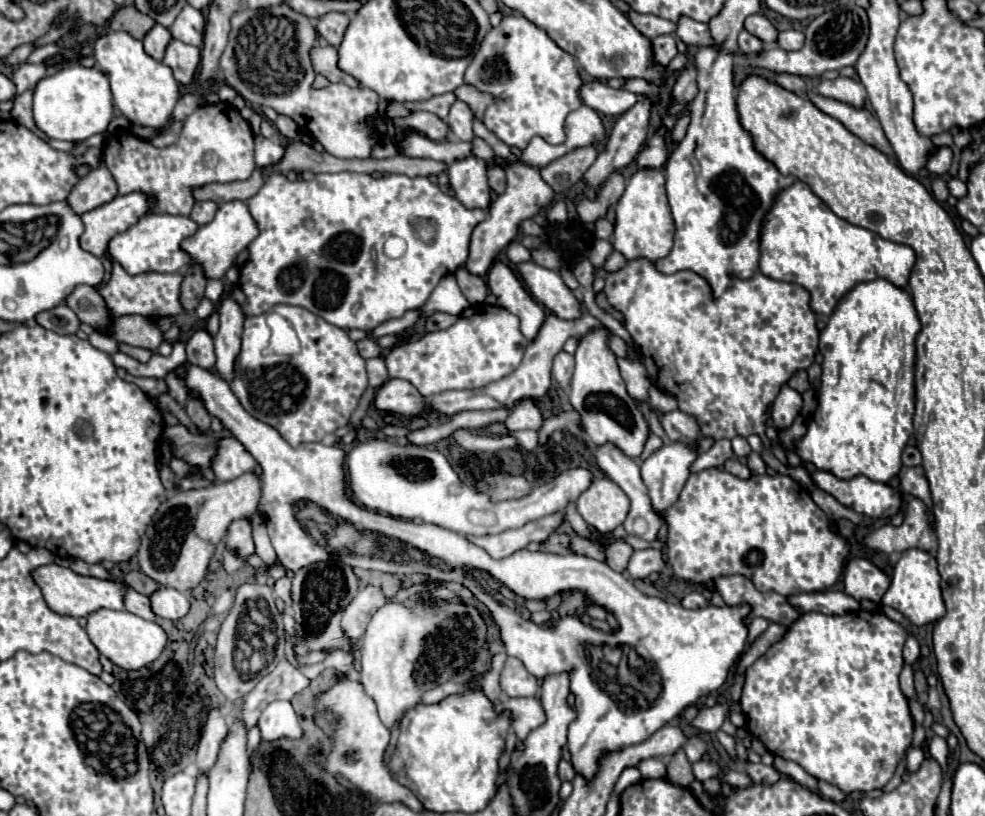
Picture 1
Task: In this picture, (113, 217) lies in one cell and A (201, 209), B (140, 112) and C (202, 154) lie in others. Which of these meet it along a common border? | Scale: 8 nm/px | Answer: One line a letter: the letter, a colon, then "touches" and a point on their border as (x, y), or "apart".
A: apart
B: apart
C: touches (141, 193)

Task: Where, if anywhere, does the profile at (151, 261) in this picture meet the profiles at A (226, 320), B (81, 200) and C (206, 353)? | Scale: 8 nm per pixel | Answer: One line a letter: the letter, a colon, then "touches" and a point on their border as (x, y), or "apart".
A: apart
B: apart
C: apart

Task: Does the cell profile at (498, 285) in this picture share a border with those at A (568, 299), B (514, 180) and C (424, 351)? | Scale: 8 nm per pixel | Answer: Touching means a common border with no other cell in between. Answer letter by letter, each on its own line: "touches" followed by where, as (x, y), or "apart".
A: touches (528, 290)
B: touches (489, 268)
C: touches (517, 319)

